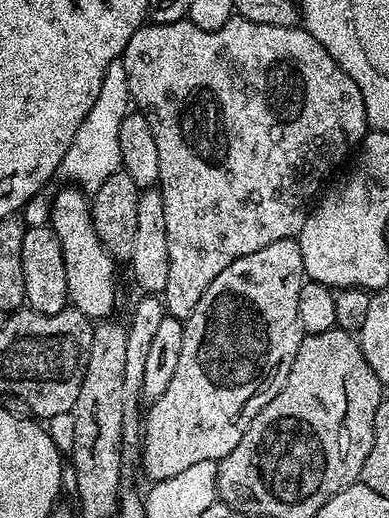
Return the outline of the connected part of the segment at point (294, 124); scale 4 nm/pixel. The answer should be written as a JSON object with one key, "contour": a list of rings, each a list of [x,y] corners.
{"contour":[[[237,16],[230,18],[224,28],[216,28],[216,32],[204,32],[204,28],[196,28],[196,24],[188,20],[172,24],[143,24],[132,40],[128,40],[121,60],[133,105],[137,113],[148,120],[148,128],[152,128],[152,137],[156,139],[160,155],[158,186],[164,196],[164,224],[168,227],[168,284],[160,297],[166,304],[169,317],[184,320],[192,308],[196,308],[208,284],[212,284],[212,280],[216,280],[216,276],[220,276],[228,264],[240,260],[240,256],[252,256],[252,252],[260,252],[260,248],[268,248],[268,244],[276,244],[276,240],[297,239],[316,195],[323,189],[322,181],[337,168],[338,161],[350,149],[353,151],[368,133],[364,96],[360,96],[356,80],[352,80],[352,76],[348,76],[348,72],[344,72],[344,68],[340,68],[340,64],[336,64],[328,52],[324,52],[324,44],[320,44],[320,40],[316,40],[316,36],[312,36],[305,28],[256,24]]]}

